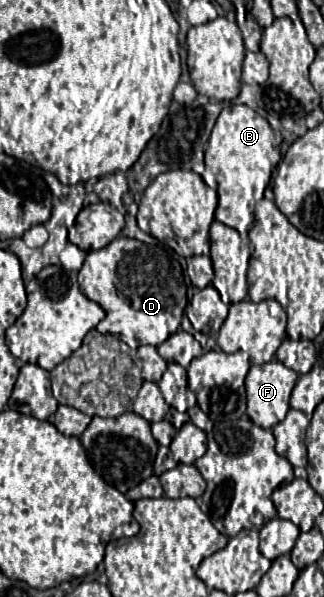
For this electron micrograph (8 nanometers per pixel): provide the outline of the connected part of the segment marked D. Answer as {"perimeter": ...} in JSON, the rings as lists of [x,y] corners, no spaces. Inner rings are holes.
{"perimeter":[[[125,236],[115,238],[101,250],[87,252],[83,268],[79,270],[79,286],[89,300],[105,310],[105,318],[97,324],[97,330],[101,334],[121,336],[131,350],[137,350],[141,344],[159,346],[165,342],[169,332],[179,328],[187,306],[187,288],[179,262],[169,258],[163,246],[147,246]],[[125,260],[131,260],[133,268],[123,266],[121,262]]]}

